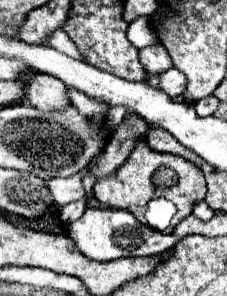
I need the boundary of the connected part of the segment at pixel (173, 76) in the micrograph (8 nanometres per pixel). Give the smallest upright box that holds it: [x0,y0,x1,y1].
[159,67,187,99]

